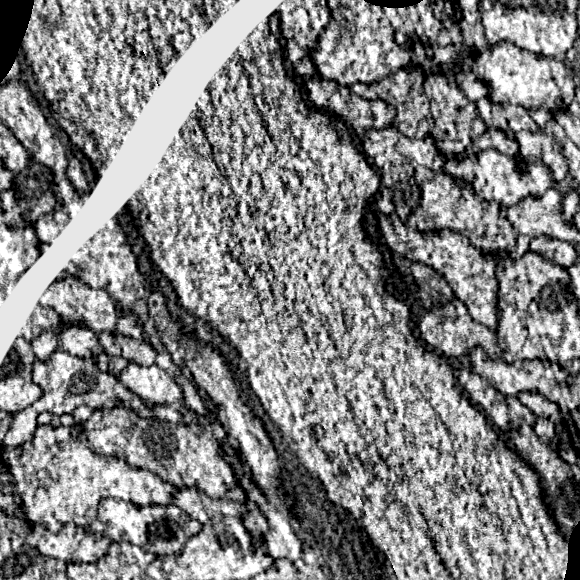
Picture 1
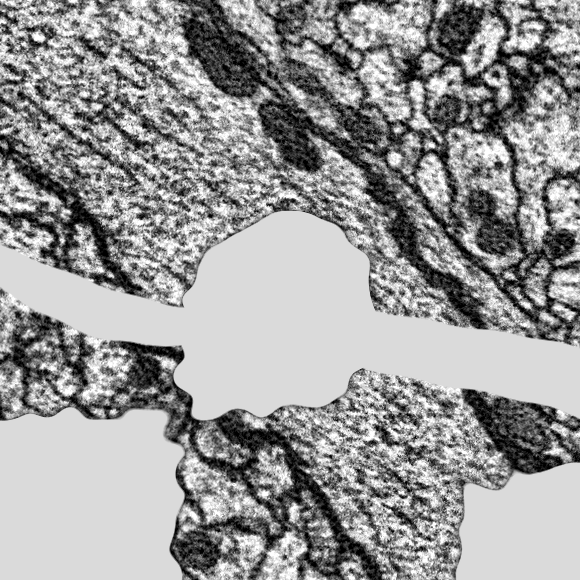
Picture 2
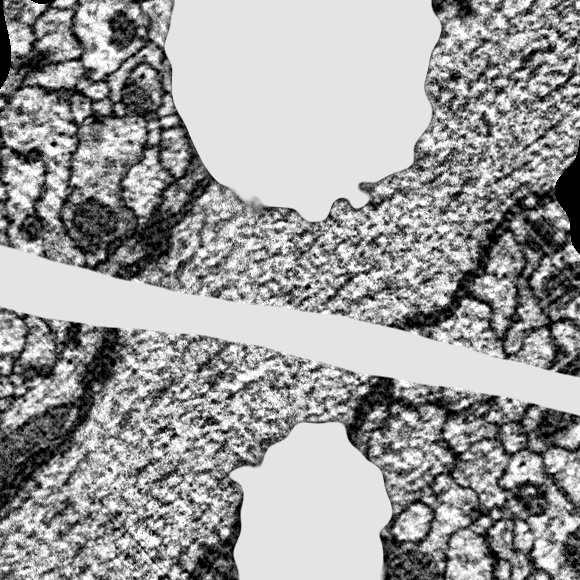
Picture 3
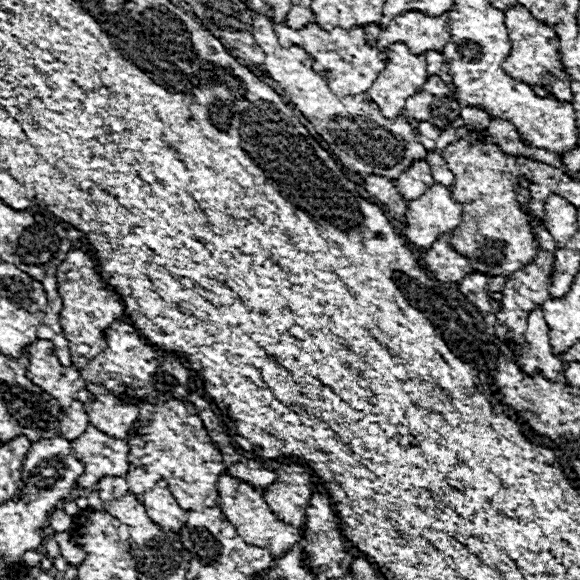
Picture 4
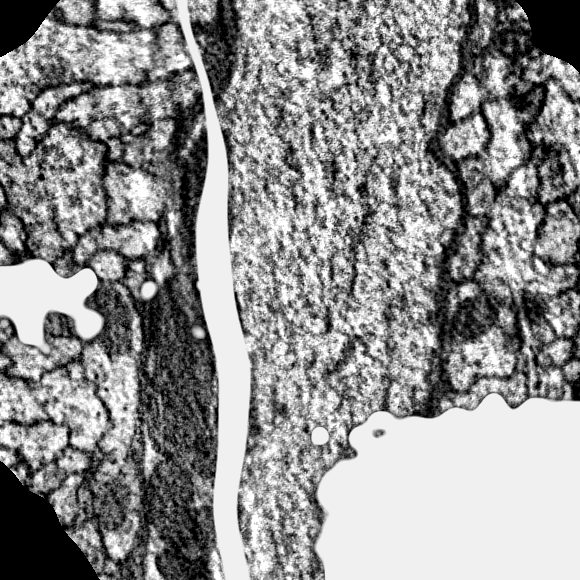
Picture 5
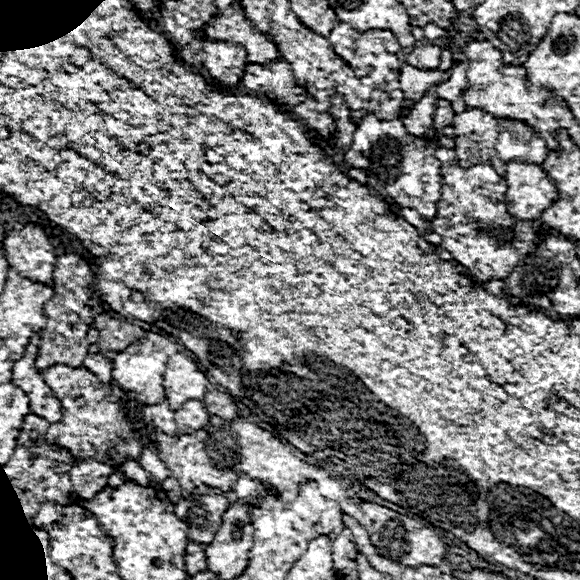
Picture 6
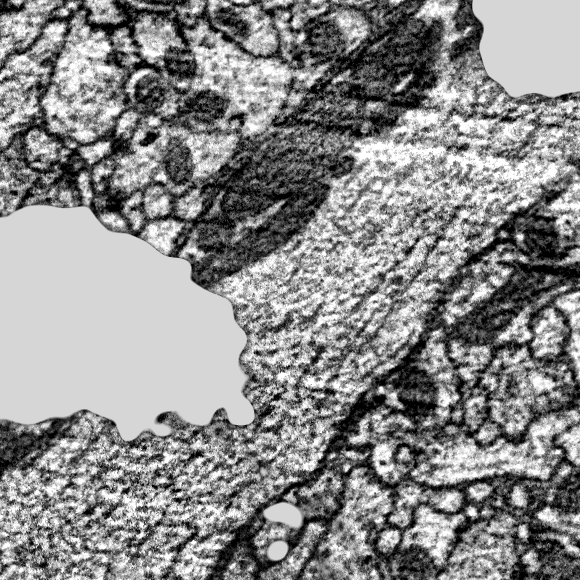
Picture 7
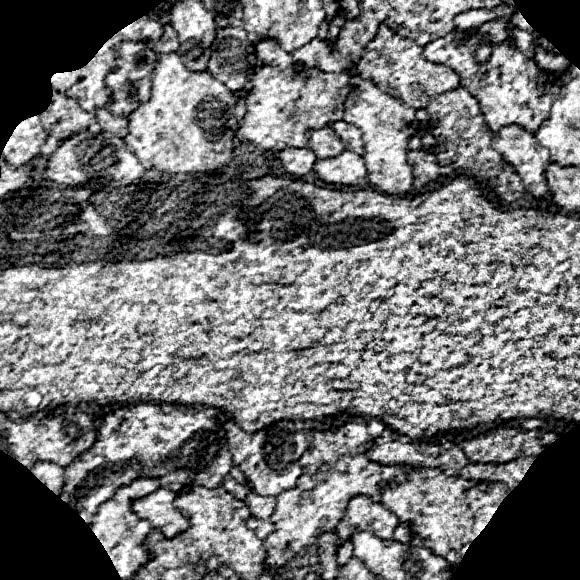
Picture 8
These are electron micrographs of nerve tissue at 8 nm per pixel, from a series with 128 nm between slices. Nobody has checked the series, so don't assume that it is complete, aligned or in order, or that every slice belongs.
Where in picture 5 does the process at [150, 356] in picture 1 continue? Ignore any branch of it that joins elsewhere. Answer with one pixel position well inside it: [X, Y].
[107, 266]

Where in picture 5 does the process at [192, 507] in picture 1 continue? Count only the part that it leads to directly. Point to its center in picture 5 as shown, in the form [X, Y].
[179, 53]

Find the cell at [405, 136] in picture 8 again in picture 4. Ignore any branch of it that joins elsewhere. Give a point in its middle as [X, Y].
[448, 266]

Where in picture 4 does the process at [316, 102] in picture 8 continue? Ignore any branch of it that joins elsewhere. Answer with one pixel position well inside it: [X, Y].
[362, 139]

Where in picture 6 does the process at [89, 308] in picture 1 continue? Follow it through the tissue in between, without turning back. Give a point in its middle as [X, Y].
[227, 554]

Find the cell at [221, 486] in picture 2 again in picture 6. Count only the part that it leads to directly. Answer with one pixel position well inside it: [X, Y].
[229, 24]

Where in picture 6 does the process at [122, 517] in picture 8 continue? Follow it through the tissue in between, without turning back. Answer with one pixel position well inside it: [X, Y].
[579, 178]

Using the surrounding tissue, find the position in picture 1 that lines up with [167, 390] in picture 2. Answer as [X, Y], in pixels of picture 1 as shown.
[415, 221]

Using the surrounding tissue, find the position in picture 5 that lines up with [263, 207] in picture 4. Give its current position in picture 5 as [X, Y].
[263, 364]

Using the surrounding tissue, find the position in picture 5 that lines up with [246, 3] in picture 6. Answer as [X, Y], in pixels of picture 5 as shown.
[536, 116]

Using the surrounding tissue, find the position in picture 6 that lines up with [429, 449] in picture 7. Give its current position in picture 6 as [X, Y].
[385, 100]

